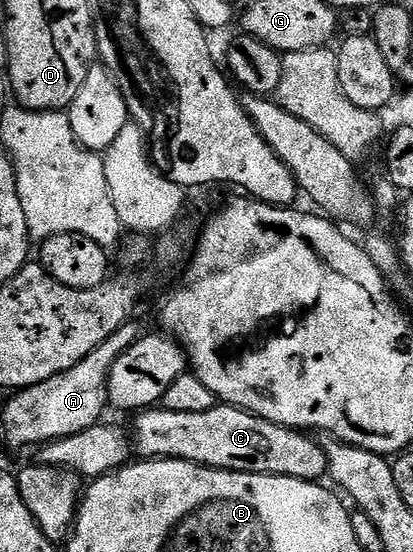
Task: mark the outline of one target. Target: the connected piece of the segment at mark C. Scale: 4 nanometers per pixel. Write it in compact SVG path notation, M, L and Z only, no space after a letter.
M217 404L206 412L170 412L163 408L149 408L135 415L136 427L131 427L130 438L134 450L141 459L159 460L177 458L183 462L193 462L199 466L208 466L211 470L229 470L239 474L273 474L297 478L303 482L320 482L328 472L328 455L325 447L311 442L307 433L279 426L248 410L239 410L237 406Z

